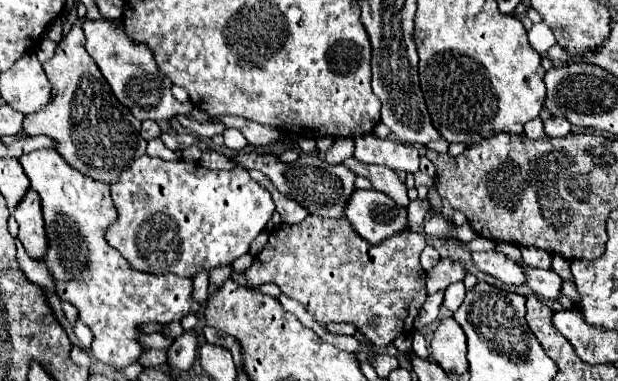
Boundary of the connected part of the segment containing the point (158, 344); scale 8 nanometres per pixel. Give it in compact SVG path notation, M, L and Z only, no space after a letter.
M155 332L155 334L149 334L149 336L141 336L139 342L141 342L145 348L161 348L161 350L167 350L167 348L173 346L175 338L167 338L167 336L163 338L159 332Z

